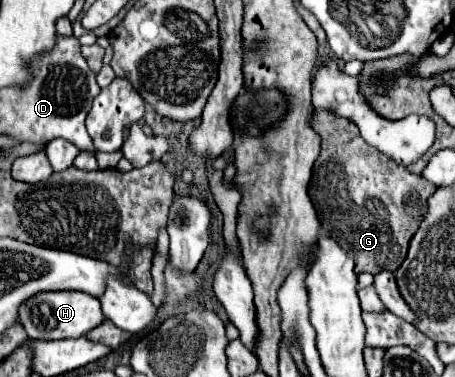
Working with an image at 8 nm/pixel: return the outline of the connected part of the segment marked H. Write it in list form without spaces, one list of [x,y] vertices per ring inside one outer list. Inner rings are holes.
[[[40,291],[20,305],[20,323],[30,339],[78,339],[104,321],[100,301],[82,291]]]

